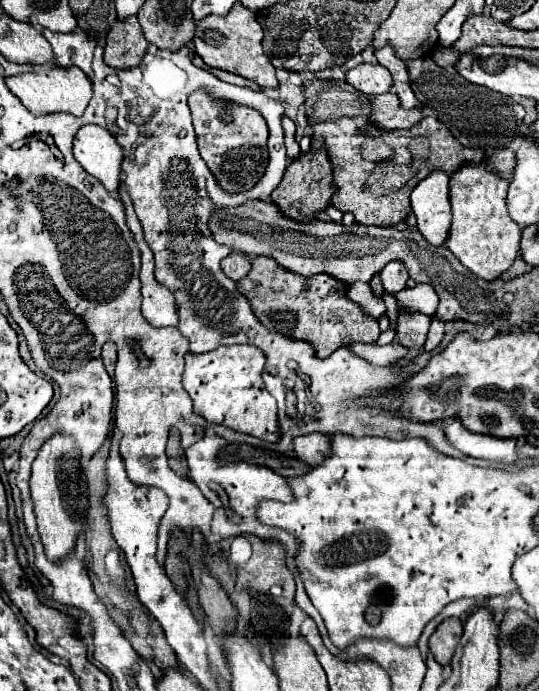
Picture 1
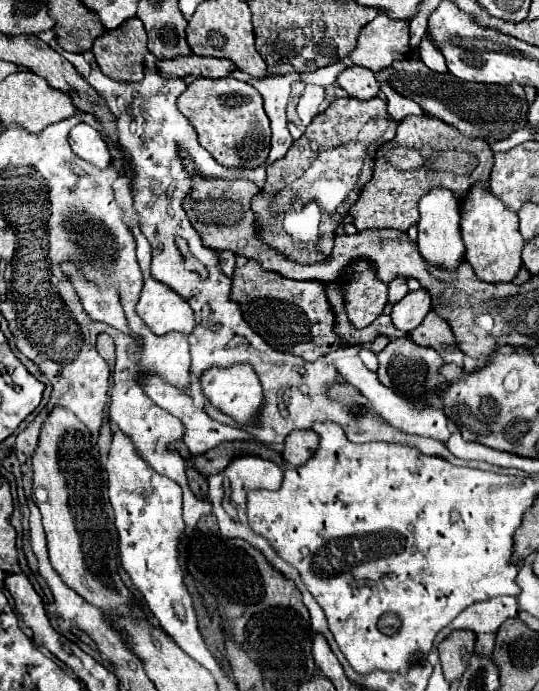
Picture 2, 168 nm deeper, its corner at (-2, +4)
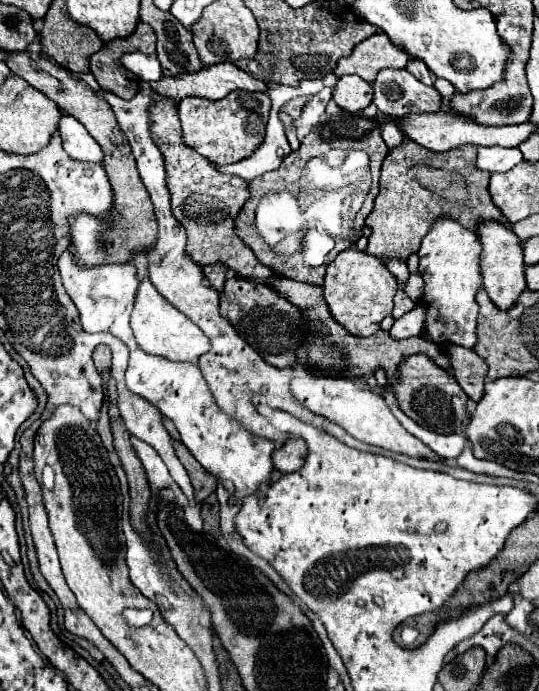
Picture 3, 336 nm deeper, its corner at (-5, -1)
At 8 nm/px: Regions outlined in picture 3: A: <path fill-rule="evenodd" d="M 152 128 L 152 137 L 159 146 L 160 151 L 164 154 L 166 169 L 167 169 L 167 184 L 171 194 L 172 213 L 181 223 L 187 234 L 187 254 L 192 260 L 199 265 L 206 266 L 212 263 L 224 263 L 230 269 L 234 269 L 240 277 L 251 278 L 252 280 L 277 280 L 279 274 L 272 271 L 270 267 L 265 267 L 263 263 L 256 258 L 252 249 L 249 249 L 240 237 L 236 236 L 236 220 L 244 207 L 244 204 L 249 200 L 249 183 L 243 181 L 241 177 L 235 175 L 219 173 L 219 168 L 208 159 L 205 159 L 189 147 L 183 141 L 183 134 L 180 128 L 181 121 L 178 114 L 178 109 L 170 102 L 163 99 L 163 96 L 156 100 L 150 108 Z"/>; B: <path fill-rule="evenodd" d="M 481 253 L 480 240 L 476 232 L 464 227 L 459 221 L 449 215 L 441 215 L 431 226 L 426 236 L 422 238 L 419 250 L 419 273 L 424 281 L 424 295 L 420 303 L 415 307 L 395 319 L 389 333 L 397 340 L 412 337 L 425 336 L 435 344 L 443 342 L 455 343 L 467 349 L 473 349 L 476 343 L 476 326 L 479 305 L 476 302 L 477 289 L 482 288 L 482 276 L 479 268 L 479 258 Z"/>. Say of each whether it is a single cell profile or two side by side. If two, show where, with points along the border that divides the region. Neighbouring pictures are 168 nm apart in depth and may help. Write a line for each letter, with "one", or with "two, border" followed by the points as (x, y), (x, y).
A: one
B: two, border (422, 301), (426, 310), (426, 320), (423, 323), (422, 332), (424, 334)

